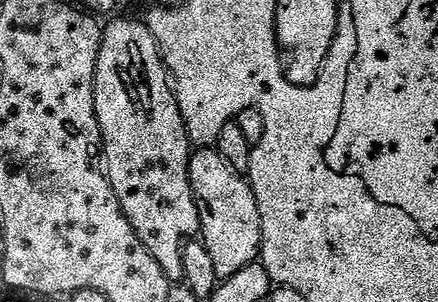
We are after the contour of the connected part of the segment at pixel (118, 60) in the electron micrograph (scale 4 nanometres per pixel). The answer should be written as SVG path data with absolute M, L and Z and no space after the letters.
M143 19L112 20L103 25L102 31L104 37L96 63L94 102L106 175L118 198L118 206L122 206L122 214L128 219L130 226L134 226L134 234L138 234L142 246L146 246L154 262L162 266L162 274L166 274L170 282L180 282L184 278L184 249L191 241L188 239L195 237L200 230L200 215L188 173L190 141L186 122L176 101L168 67L160 56L160 48L147 23Z

